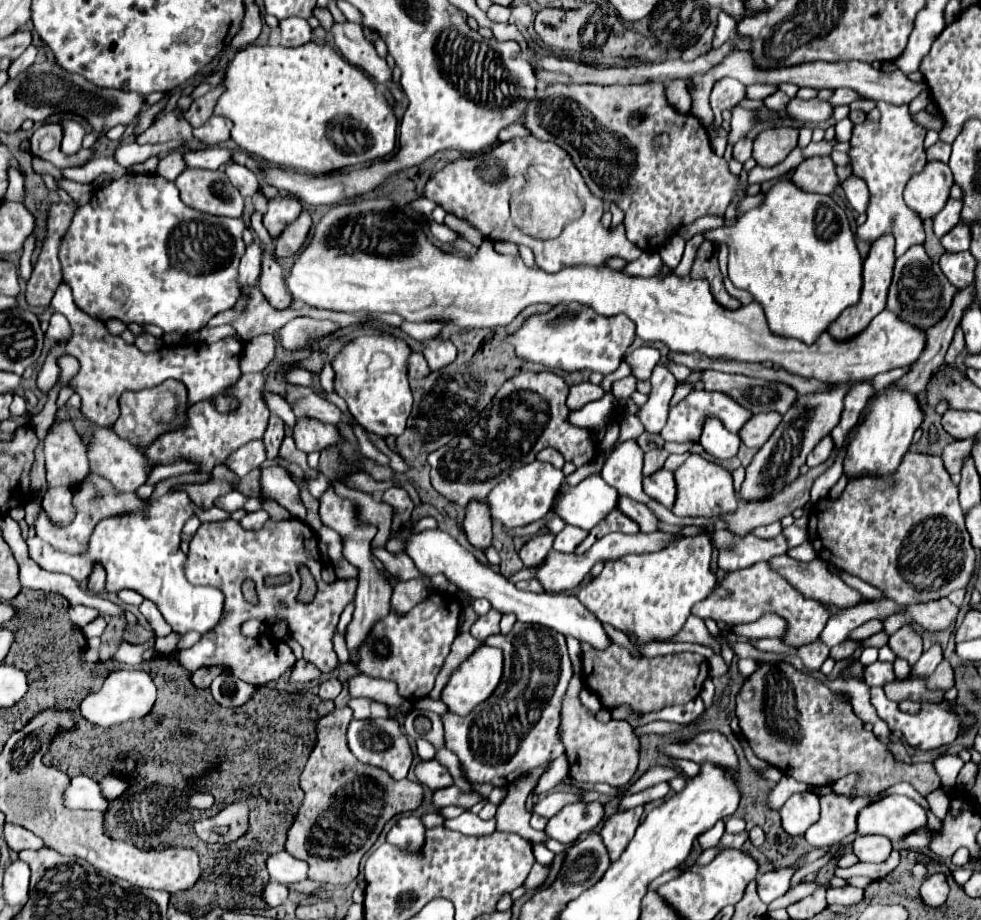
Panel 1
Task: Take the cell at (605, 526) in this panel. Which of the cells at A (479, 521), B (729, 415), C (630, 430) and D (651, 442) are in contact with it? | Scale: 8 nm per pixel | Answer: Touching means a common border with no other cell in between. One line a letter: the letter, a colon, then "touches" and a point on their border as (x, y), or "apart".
A: apart
B: apart
C: apart
D: apart

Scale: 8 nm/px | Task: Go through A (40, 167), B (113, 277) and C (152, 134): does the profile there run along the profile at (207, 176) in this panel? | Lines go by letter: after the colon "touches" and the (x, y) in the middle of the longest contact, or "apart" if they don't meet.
A: apart
B: touches (197, 209)
C: apart

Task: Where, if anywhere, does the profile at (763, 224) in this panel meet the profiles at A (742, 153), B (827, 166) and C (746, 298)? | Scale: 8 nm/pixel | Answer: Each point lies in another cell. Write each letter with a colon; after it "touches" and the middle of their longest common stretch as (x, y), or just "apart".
A: apart
B: touches (807, 192)
C: touches (741, 288)

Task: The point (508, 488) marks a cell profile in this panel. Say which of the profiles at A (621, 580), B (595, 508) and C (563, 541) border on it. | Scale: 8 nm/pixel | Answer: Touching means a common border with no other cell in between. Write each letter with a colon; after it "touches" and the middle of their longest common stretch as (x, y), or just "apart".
A: apart
B: touches (555, 496)
C: apart

